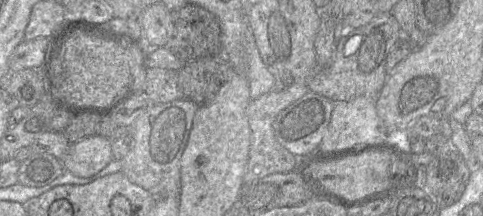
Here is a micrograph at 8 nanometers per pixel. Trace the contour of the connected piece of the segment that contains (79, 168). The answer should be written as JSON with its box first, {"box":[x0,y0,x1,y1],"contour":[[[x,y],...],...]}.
{"box":[61,134,113,178],"contour":[[[95,134],[71,143],[69,151],[61,160],[65,171],[82,178],[92,177],[113,161],[110,140]]]}

